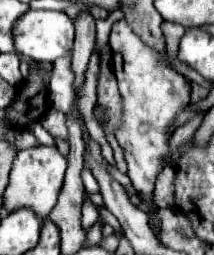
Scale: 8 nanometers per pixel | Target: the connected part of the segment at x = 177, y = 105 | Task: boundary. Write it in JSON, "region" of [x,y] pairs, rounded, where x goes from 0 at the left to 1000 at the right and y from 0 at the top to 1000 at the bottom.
{"region":[[[551,78],[523,102],[514,180],[579,447],[561,494],[542,494],[542,549],[579,588],[598,698],[617,706],[626,745],[645,745],[645,761],[664,761],[664,776],[710,800],[720,714],[757,667],[748,620],[785,596],[776,502],[804,486],[813,455],[888,400],[888,329],[766,243],[748,204],[673,173],[673,157],[598,102],[589,78]]]}

